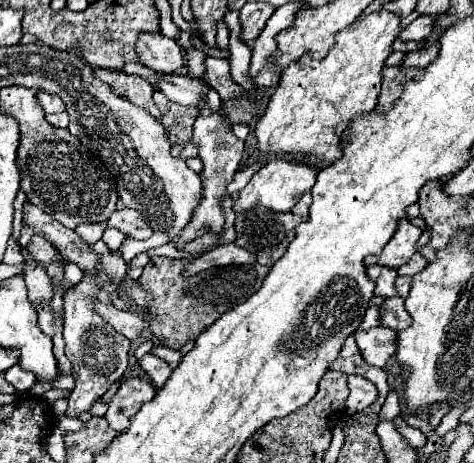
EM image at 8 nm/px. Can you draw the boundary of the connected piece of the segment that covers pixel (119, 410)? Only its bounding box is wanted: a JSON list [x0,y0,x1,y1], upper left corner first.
[104,377,156,431]

